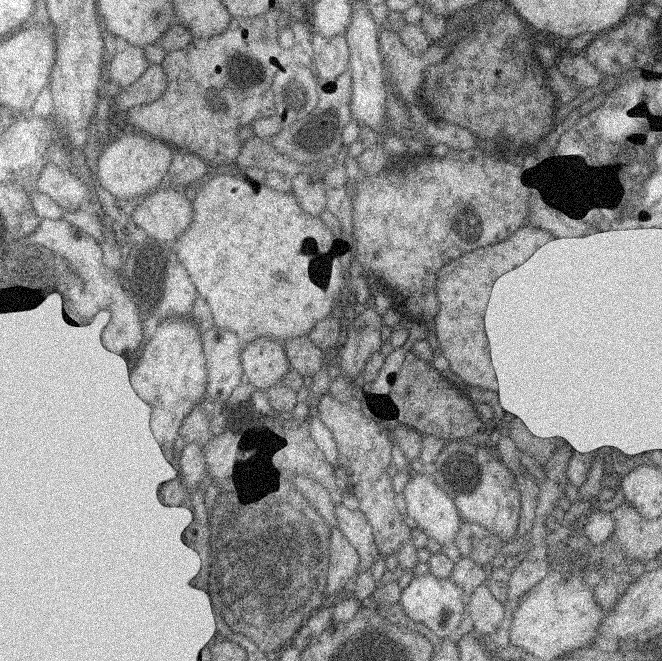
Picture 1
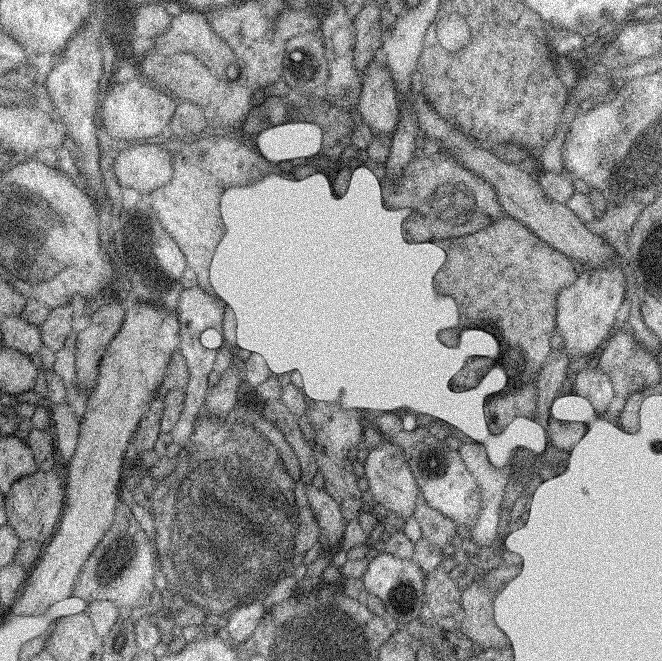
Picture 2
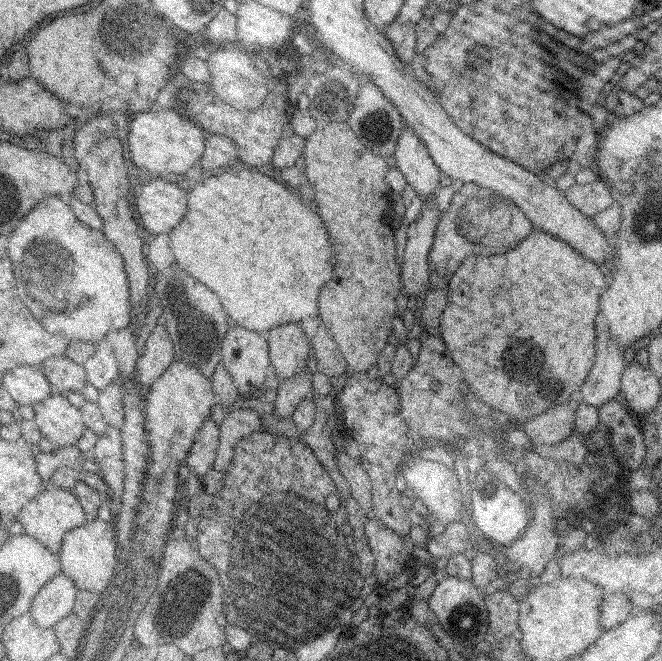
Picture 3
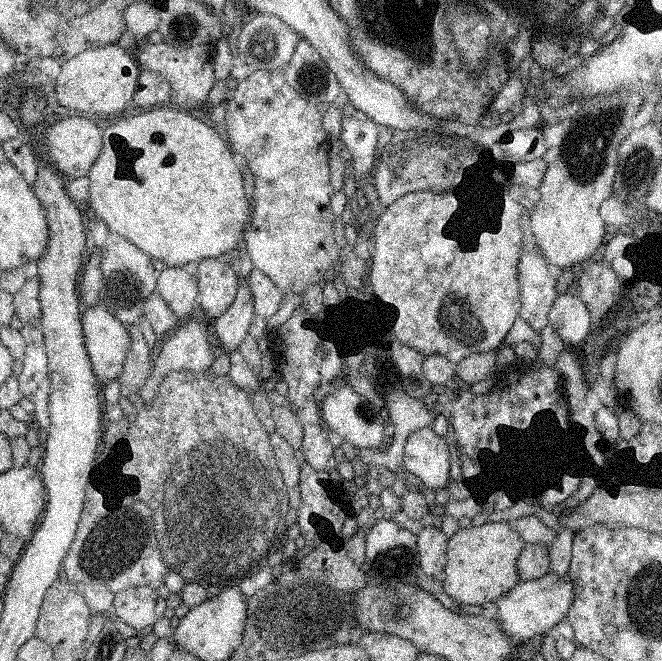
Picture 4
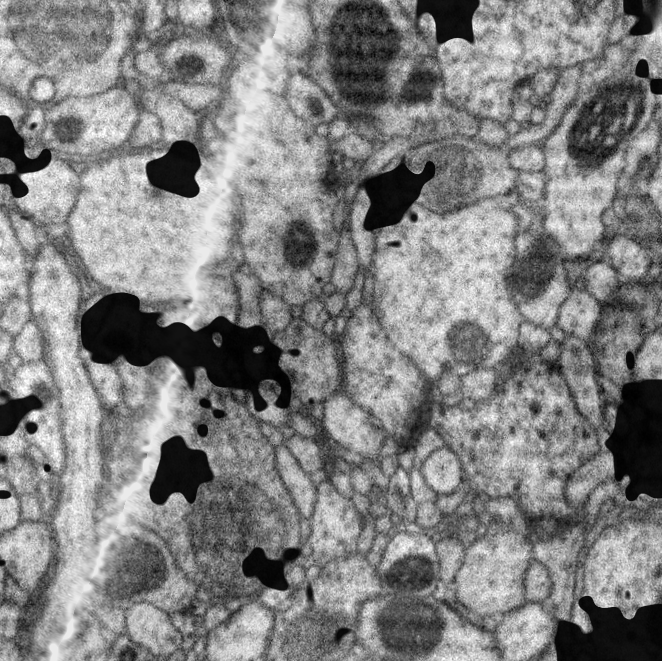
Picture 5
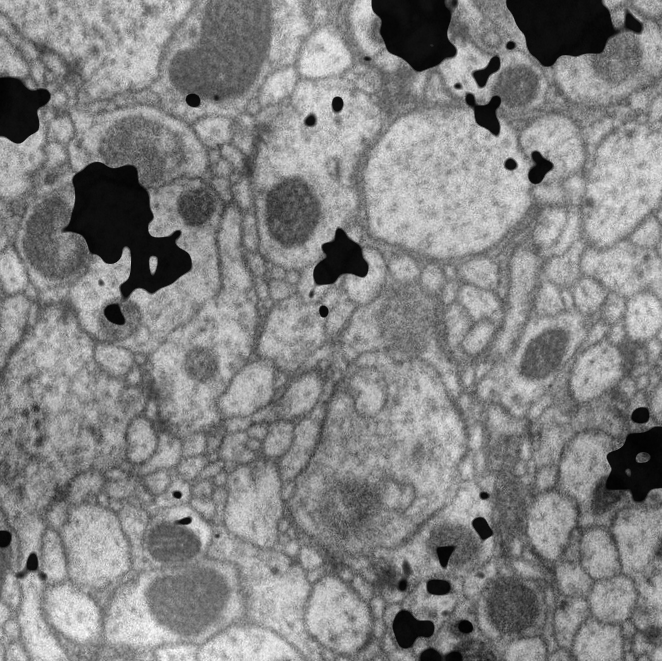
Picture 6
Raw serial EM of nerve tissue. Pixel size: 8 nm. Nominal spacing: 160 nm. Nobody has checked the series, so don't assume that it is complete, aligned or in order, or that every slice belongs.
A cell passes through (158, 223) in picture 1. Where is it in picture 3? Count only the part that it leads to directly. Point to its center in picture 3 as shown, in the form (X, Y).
(161, 205)

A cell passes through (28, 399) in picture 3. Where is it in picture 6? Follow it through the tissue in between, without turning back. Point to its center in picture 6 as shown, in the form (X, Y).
(643, 318)

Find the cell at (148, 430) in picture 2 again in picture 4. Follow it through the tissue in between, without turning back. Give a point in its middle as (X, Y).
(137, 371)

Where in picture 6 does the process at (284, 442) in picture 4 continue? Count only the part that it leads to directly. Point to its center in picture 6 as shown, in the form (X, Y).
(305, 434)

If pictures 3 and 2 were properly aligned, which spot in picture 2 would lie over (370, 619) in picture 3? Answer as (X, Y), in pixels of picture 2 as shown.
(310, 590)

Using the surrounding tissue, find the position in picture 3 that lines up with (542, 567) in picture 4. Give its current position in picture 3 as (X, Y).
(614, 623)

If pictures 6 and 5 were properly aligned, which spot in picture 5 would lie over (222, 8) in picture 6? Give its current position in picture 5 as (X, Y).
(372, 35)

